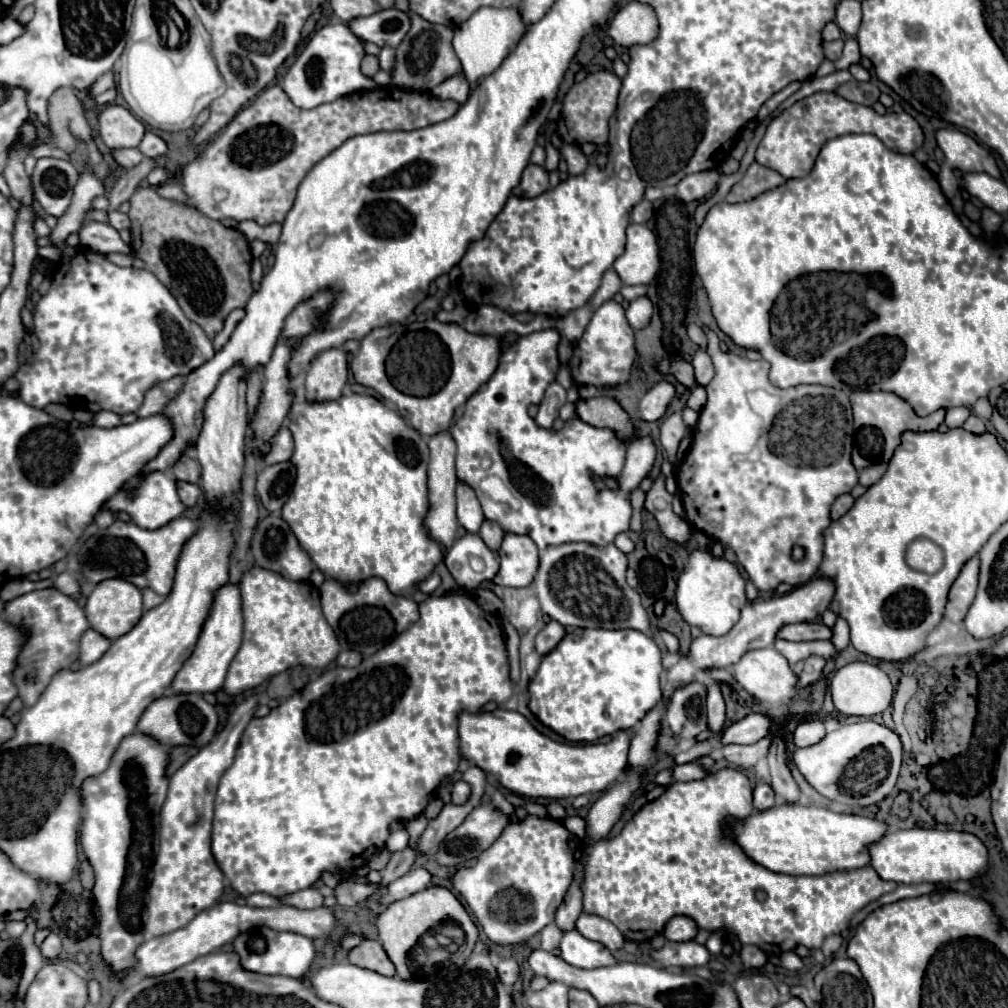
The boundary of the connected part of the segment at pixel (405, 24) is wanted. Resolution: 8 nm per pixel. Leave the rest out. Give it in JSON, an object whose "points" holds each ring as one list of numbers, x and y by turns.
{"points":[[387,9,369,17,357,17,347,25,361,41,371,41,377,43,379,47,385,45,397,47,405,33,409,31,411,21,407,13,399,9]]}

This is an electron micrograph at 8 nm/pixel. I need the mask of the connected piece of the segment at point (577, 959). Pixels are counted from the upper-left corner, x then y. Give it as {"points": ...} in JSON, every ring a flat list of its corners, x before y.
{"points":[[577,929,563,933,559,949,561,949,561,959,579,969,597,969,617,963,617,959,605,945,583,937]]}

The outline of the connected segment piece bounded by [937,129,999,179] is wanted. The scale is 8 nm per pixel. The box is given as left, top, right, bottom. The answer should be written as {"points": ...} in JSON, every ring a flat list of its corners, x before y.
{"points":[[941,129,937,131,937,143,945,153,945,159,955,169,963,173,981,171,999,179,999,169,995,165,995,159,973,137,955,129]]}

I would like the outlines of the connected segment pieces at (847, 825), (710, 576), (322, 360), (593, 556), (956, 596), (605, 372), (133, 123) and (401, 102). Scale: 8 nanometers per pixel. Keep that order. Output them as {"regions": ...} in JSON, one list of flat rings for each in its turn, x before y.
{"regions":[[[785,803,765,811,753,811,745,819,725,817,723,835,737,843,743,853,773,873,787,875,823,875,845,869,859,869,869,863,867,845,881,839,885,823,859,817,833,813,827,807]],[[693,549,687,555,685,567,677,575,675,607,683,621,701,629,705,635,725,635,737,621,741,609,749,603,745,597,745,577,739,567,725,557,715,557,707,549]],[[331,349,317,355,305,375,305,395,309,401,339,399,347,383,347,353,343,349]],[[563,543,549,545,539,551,541,565,533,579,533,587,541,601,543,611,559,621,565,627,601,627,601,629,637,629,649,635,649,615,641,607,641,597,635,589,631,589,625,581,627,557,613,543,609,545,591,545,591,543]],[[977,555,971,557,963,565,959,577,951,585,951,591,949,591,949,597,947,597,947,607,945,607,945,619,953,621,953,623,961,623,965,619,965,613,975,599,979,565,981,565,981,561,979,561]],[[609,299,595,311,583,337,575,343,569,367,573,373,573,381,577,385,613,387,629,381,629,373,633,369,635,357,637,357,635,335,625,319,625,309,617,301]],[[107,105,99,113,99,133,109,149,138,146,145,127,121,105]],[[279,85,267,87,251,105,241,109,235,119,221,131,221,135,207,145,203,155,189,163,185,169,179,171,183,189,189,197,187,205,197,207,203,211,203,215,211,219,235,219,237,223,251,219,259,223,261,227,267,227,271,223,281,223,291,209,291,199,295,199,295,187,303,181,303,175,319,161,323,155,329,155,339,143,345,143,351,135,363,135,371,131,409,131,427,127,431,123,439,123,443,119,449,119,459,109,457,101,451,99,437,99,431,93,415,91,415,89,401,89,395,85,387,87,375,87,371,91,359,91,345,97,339,97,331,103,323,103,315,109,299,109,293,105,293,101,287,97,287,93]]]}

